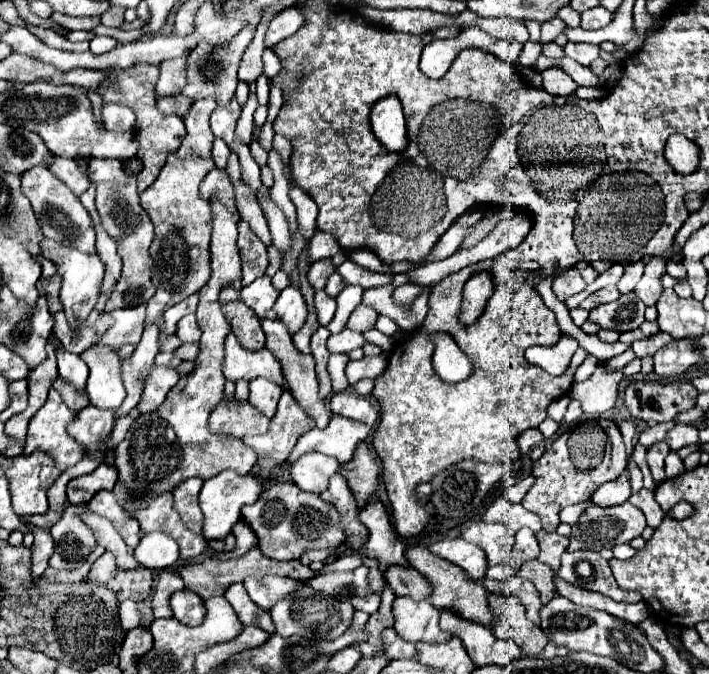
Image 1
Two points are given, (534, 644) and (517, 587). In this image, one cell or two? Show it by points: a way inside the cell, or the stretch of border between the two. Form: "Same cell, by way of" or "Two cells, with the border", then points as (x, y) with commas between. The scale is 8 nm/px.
Two cells, with the border (489, 593), (497, 593), (517, 597), (522, 602), (522, 605), (524, 605), (525, 607), (527, 618), (530, 621), (533, 621), (536, 625), (540, 626)

